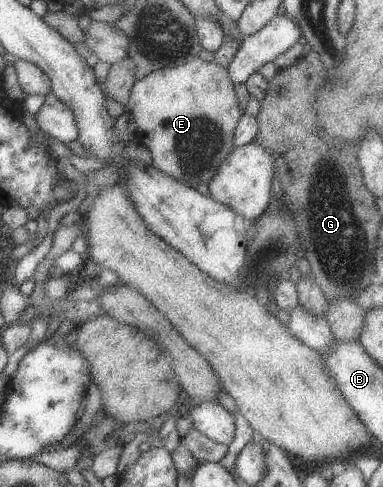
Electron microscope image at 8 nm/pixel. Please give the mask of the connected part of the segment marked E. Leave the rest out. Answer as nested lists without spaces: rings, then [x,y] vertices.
[[[199,58],[156,69],[137,80],[125,108],[151,155],[151,166],[191,188],[210,183],[221,162],[233,152],[235,126],[244,113],[227,70]]]

